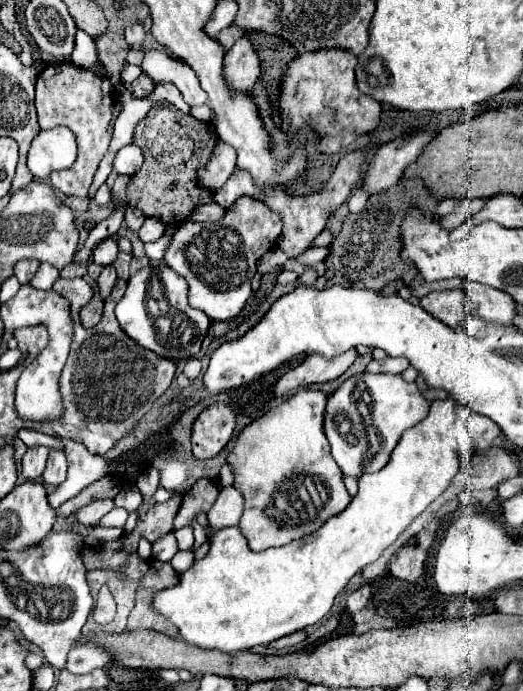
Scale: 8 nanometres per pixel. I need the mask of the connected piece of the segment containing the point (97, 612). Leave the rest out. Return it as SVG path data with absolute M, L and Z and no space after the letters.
M107 585L101 587L99 595L97 595L97 603L93 609L93 619L97 623L111 623L115 617L115 601L111 597L111 591Z

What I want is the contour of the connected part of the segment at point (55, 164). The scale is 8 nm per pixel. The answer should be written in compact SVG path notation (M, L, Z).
M53 127L41 131L29 149L27 167L39 181L49 179L53 171L67 169L77 159L77 141L69 127Z

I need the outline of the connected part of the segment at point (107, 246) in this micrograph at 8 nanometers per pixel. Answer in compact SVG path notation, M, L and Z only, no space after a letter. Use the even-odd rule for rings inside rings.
M103 239L103 241L95 247L95 251L93 251L93 261L95 261L97 265L107 267L107 265L111 265L115 259L117 259L117 243L115 243L113 239Z

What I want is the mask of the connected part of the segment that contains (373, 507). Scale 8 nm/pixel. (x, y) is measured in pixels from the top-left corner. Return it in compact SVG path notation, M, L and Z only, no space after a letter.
M453 397L433 401L425 421L405 431L405 435L393 449L389 463L377 473L361 475L359 493L351 499L349 507L343 513L331 517L315 533L299 537L285 547L271 547L255 553L249 549L239 527L211 531L207 517L199 515L197 523L203 527L209 543L207 555L203 559L195 559L193 565L179 575L177 585L155 591L151 607L159 611L165 619L169 619L179 629L179 633L221 631L223 653L249 651L259 645L269 645L285 635L291 635L317 623L327 615L335 597L347 587L351 577L359 573L365 565L373 563L381 555L381 551L387 549L411 525L411 521L451 485L459 467L459 457L466 457L469 465L474 449L471 447L471 433L467 431L465 423L467 413L459 413L459 407L461 405Z

